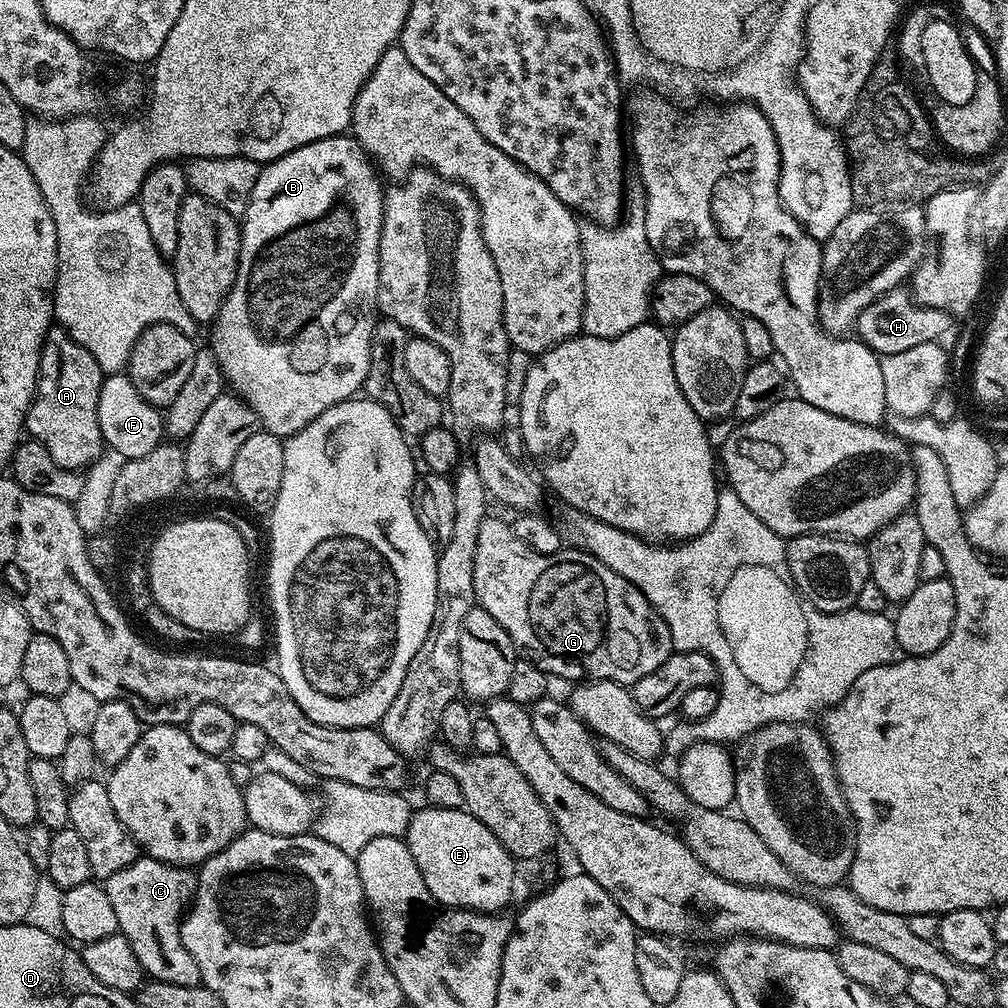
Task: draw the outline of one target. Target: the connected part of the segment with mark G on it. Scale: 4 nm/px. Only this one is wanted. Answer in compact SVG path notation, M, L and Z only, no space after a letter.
M486 518L482 522L482 527L478 530L478 546L474 550L474 594L476 595L476 604L484 608L486 614L490 614L490 618L494 618L494 622L498 622L498 626L502 626L502 630L506 630L506 634L510 634L512 643L527 659L532 661L534 666L538 666L542 671L547 672L549 677L561 676L564 680L572 680L571 682L581 679L581 668L588 675L585 677L589 681L613 680L615 684L631 686L638 683L646 674L658 670L658 666L667 662L674 651L671 632L654 606L647 601L642 591L638 590L638 586L632 585L626 578L622 578L620 574L607 568L601 560L595 560L589 552L585 552L576 546L571 546L572 548L565 547L563 550L549 556L538 554L534 550L530 550L530 546L525 546L523 542L518 542L518 538L514 538L514 530L507 519L505 521L492 519Z

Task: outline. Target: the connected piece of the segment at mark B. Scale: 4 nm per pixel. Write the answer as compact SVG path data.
M348 134L339 136L331 136L330 138L322 138L318 142L310 142L306 146L298 146L298 150L294 150L290 154L286 154L277 160L269 160L260 169L260 177L258 182L254 182L254 190L250 194L250 202L246 206L242 217L242 227L240 229L240 261L236 267L236 277L232 283L232 288L226 294L226 298L220 307L220 313L216 315L212 328L212 345L210 351L216 358L216 364L221 372L224 373L224 379L227 387L231 389L235 395L247 402L250 410L254 410L257 421L270 433L281 438L293 436L298 430L302 430L306 426L310 426L310 422L314 422L314 418L318 418L318 414L326 414L326 410L330 410L330 406L338 406L338 402L353 399L363 389L364 379L370 370L370 350L372 349L372 335L376 329L376 321L378 319L378 301L380 298L380 259L378 258L378 246L380 245L380 234L382 232L382 218L384 217L384 193L385 189L380 188L381 177L378 175L377 169L374 167L371 159L364 152L362 147L355 138Z

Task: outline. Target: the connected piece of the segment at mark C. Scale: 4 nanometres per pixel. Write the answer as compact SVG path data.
M141 855L126 870L110 874L103 888L118 914L118 932L130 942L130 950L138 954L145 973L153 980L178 986L198 986L200 971L190 950L182 946L180 922L196 894L197 873L191 867L167 864L152 856Z

